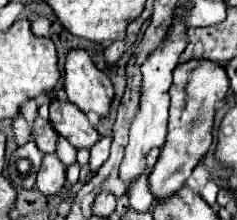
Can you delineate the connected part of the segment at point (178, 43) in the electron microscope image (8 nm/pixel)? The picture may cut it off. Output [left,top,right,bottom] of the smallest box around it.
[120,23,186,193]

